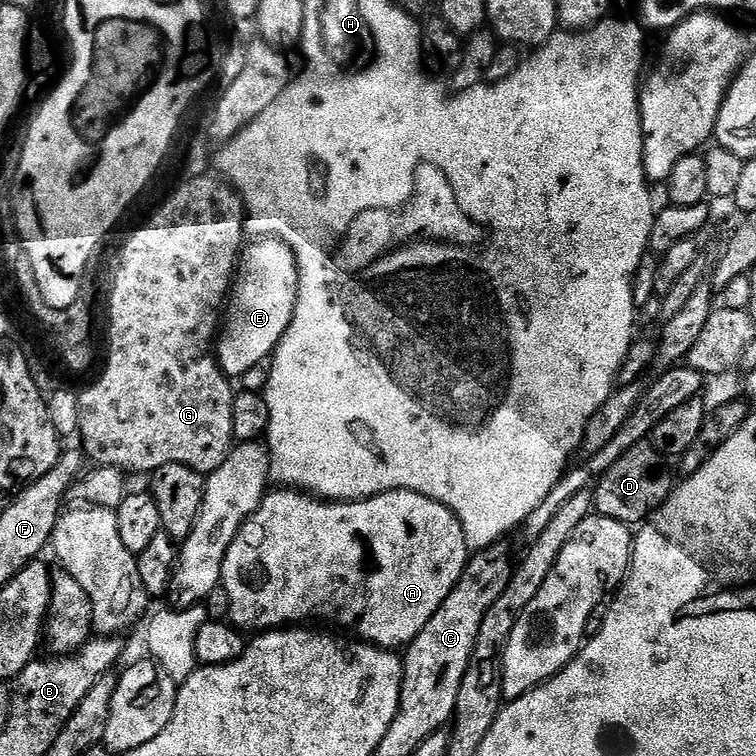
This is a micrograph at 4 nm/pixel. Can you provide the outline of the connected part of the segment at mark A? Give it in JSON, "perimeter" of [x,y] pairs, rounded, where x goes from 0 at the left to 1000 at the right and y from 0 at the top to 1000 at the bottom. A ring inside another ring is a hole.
{"perimeter":[[[380,643],[369,648],[372,651],[360,648],[351,655],[339,679],[317,697],[310,717],[304,717],[304,728],[299,728],[299,738],[291,761],[299,790],[299,810],[300,813],[307,813],[303,815],[306,824],[319,833],[343,839],[358,836],[361,831],[397,828],[407,823],[407,819],[435,820],[439,825],[451,825],[452,829],[472,836],[476,840],[472,843],[478,848],[495,852],[499,857],[529,860],[544,852],[548,844],[553,844],[558,828],[563,828],[563,823],[569,823],[569,817],[579,812],[585,796],[590,796],[595,780],[601,780],[601,775],[611,765],[614,751],[619,747],[622,726],[606,685],[594,672],[585,669],[585,664],[574,664],[552,651],[540,651],[533,646],[491,656],[488,661],[425,664],[401,648],[388,648]]]}

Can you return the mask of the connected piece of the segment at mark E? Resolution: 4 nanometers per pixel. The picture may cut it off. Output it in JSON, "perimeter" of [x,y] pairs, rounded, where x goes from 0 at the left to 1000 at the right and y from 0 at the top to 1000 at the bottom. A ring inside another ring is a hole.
{"perimeter":[[[362,312],[339,315],[319,332],[312,351],[312,364],[299,398],[299,411],[295,414],[283,456],[286,478],[290,479],[298,497],[303,500],[323,497],[332,487],[341,485],[348,476],[351,480],[365,464],[368,452],[374,450],[378,437],[389,421],[389,410],[394,399],[396,372],[392,339],[386,333],[386,327],[376,317],[366,317]]]}

